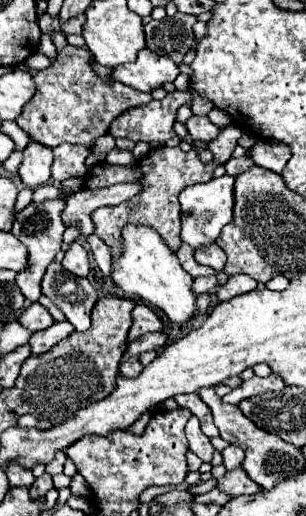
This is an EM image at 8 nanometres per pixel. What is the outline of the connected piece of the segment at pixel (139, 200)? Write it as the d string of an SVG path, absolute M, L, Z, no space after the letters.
M230 124L226 126L220 136L210 144L210 150L214 154L214 162L210 164L202 164L194 150L190 152L182 152L180 148L170 148L170 146L158 146L154 150L150 150L144 158L140 158L134 166L112 166L112 164L106 164L106 162L100 162L96 166L90 168L90 172L86 174L86 182L84 186L94 190L94 188L106 188L106 186L112 186L112 184L118 184L118 182L138 182L142 184L142 190L128 198L126 202L118 204L118 206L110 206L110 208L98 208L94 210L92 214L92 222L94 222L94 234L104 240L104 244L110 248L110 254L112 254L112 260L118 262L118 258L122 256L122 230L128 226L128 224L134 224L134 226L148 226L148 228L154 228L166 242L166 246L176 252L178 246L182 244L180 242L180 202L178 202L178 194L188 188L188 186L194 186L198 182L210 182L214 176L212 176L212 170L216 164L224 164L234 148L236 148L236 142L238 138L244 134L242 128L238 128L236 124Z

